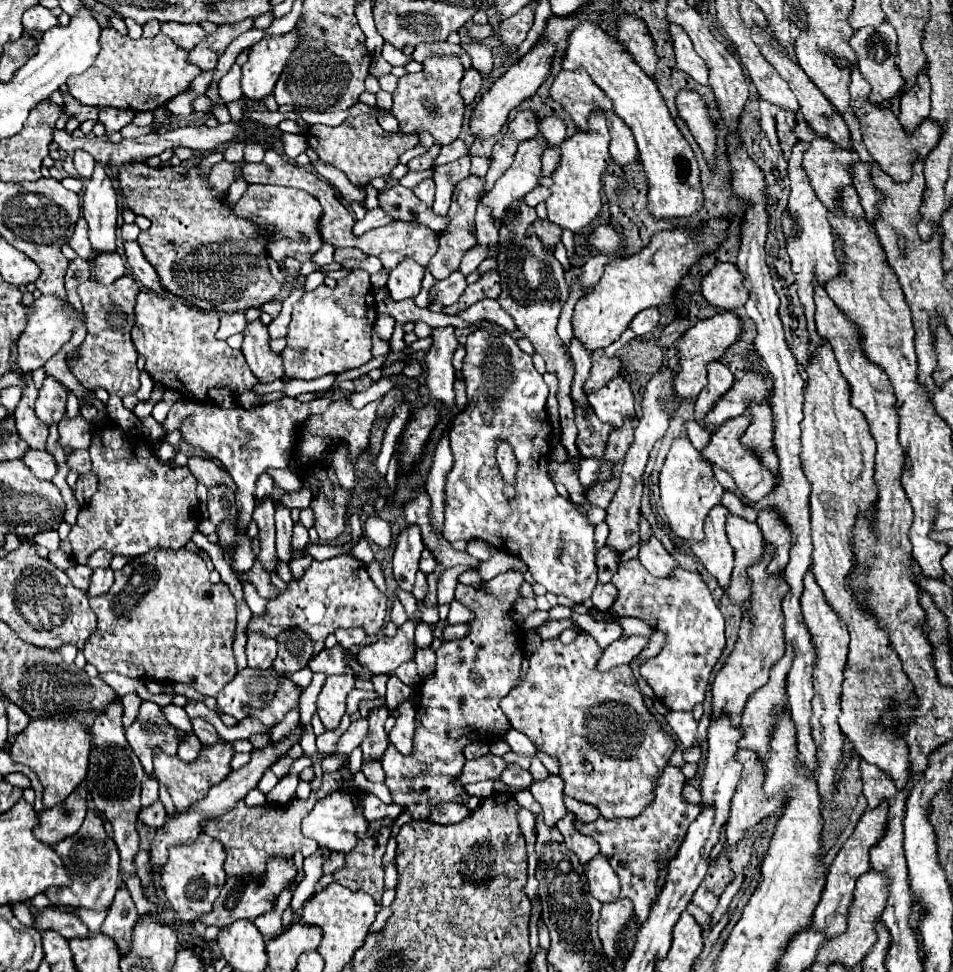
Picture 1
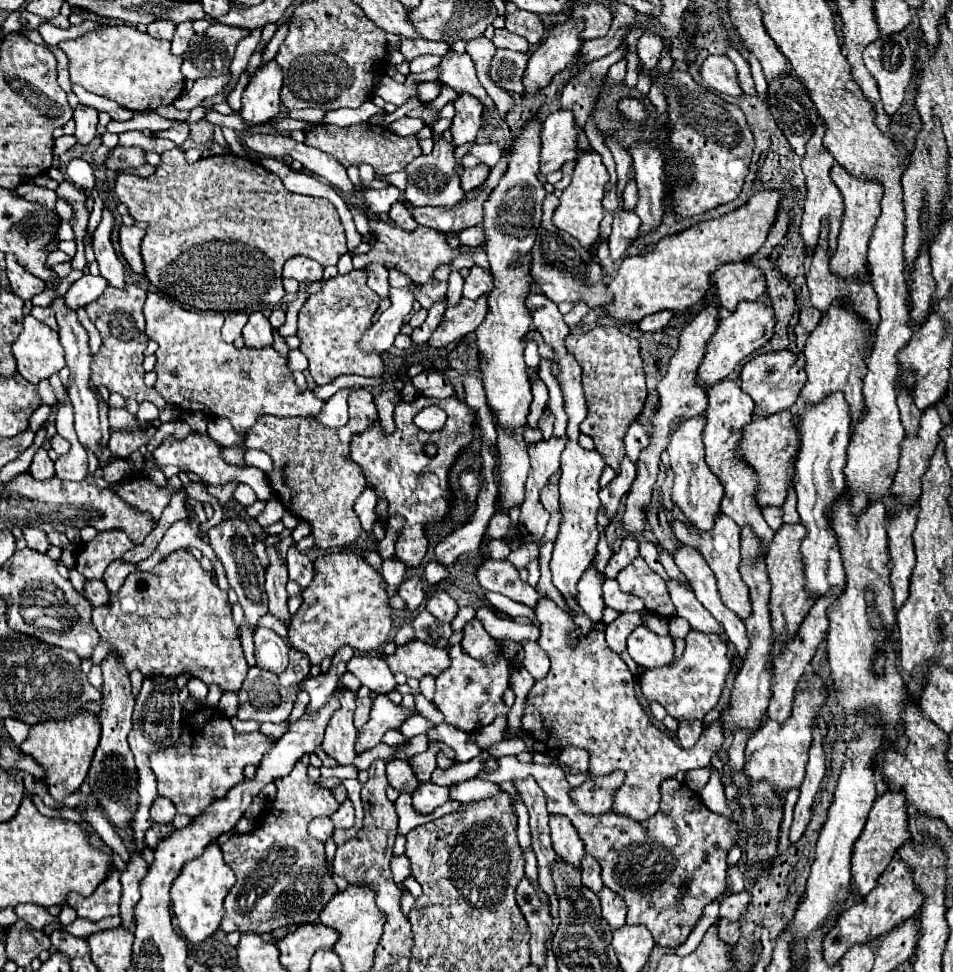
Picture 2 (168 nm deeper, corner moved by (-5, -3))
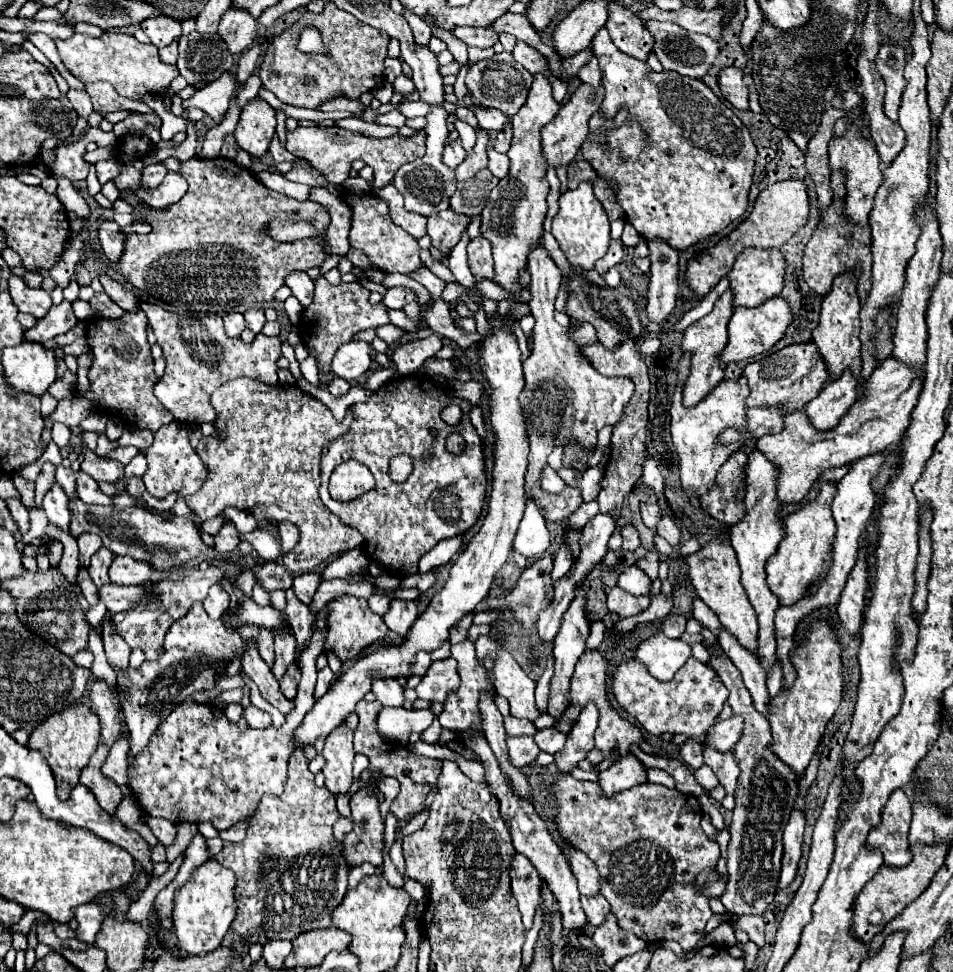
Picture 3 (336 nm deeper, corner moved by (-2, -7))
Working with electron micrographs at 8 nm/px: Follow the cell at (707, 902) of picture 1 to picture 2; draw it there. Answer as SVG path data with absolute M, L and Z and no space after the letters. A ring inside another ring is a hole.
M749 892L731 894L731 896L727 896L727 898L721 902L719 916L725 918L725 920L729 920L729 922L737 922L737 920L745 914L749 902L751 902L751 894L749 894Z

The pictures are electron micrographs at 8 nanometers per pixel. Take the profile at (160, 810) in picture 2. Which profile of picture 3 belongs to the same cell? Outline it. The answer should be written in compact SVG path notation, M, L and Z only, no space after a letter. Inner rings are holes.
M150 818L146 822L152 830L152 834L160 840L160 844L164 844L166 848L174 842L176 838L176 826L170 822L170 820L164 820L164 818Z

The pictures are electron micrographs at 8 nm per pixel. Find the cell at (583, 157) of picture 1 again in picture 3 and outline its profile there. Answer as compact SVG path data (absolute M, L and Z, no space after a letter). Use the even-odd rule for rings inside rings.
M582 182L576 190L572 192L562 192L560 194L560 210L552 220L552 236L560 244L562 252L566 254L568 262L572 266L592 270L596 260L600 260L610 246L610 222L608 216L604 214L600 202L596 200L592 192L592 184Z

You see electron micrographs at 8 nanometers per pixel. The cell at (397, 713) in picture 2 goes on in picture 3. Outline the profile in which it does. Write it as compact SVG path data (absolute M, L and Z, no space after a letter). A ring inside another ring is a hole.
M384 708L378 716L378 732L390 742L406 744L412 732L422 734L434 720L432 710L406 710L406 708Z

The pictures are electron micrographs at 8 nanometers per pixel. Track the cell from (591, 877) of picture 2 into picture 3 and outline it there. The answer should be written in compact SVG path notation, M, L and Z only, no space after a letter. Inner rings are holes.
M582 896L582 910L588 918L588 924L600 926L610 914L610 904L602 896Z

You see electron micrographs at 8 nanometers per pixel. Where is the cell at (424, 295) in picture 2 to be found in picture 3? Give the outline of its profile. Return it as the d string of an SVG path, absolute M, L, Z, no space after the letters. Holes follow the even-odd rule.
M396 286L396 288L388 288L382 302L388 306L388 308L394 308L394 310L400 310L404 308L404 304L416 300L416 294L408 288L402 288L402 286Z

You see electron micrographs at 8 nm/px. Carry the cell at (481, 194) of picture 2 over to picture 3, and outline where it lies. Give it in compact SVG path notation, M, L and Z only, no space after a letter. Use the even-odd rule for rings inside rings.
M450 208L438 212L436 216L428 218L428 236L432 240L432 246L444 256L448 256L450 250L460 240L460 234L466 226L468 226L466 216L456 216L456 212L452 212Z

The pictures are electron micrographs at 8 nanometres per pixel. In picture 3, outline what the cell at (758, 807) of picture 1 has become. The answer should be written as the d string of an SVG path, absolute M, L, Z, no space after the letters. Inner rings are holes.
M812 620L810 632L806 632L804 640L790 652L790 660L796 670L794 684L782 686L778 696L772 698L772 712L768 716L772 736L776 738L772 752L776 752L776 756L786 762L798 776L806 770L826 730L826 724L840 706L844 686L840 654L840 642L828 620Z

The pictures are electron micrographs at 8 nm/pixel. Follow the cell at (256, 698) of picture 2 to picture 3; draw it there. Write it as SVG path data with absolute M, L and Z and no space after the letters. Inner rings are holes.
M248 706L244 710L244 718L248 720L250 728L270 728L272 726L272 720L270 720L270 714L254 708L254 706Z

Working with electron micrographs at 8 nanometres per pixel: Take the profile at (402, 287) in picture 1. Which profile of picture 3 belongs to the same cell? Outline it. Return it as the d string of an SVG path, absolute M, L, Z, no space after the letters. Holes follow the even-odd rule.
M352 340L336 350L330 362L330 372L350 382L364 376L370 370L370 364L372 364L372 346L368 342Z

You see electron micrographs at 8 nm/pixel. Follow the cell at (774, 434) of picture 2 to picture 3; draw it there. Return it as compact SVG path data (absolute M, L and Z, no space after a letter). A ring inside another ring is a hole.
M886 358L862 386L862 396L856 398L836 428L816 430L812 428L806 410L798 410L786 416L784 432L762 436L758 440L756 446L778 468L778 500L782 504L802 500L824 470L856 462L862 456L884 452L902 440L922 388L920 374L902 366L896 358Z

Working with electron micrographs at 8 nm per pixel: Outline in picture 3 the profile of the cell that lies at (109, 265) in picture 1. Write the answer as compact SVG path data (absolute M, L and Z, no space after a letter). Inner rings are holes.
M62 302L58 306L52 306L48 316L44 316L44 320L38 320L34 328L24 332L24 340L32 340L32 342L46 342L58 334L68 332L70 328L74 328L78 324L74 312L72 312L72 304L70 302Z

